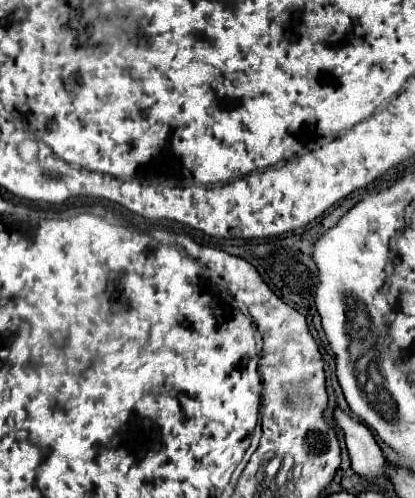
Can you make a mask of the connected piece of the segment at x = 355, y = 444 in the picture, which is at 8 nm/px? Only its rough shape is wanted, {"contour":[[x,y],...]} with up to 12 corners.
{"contour":[[340,409],[352,469],[368,481],[386,475],[382,449],[370,429]]}

